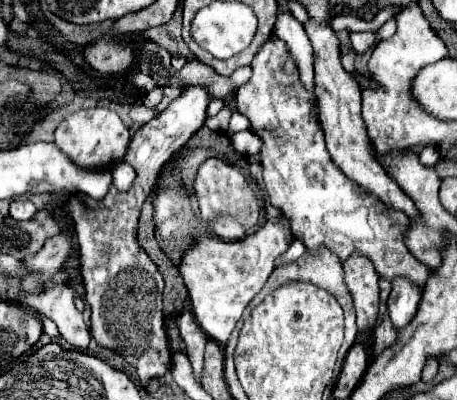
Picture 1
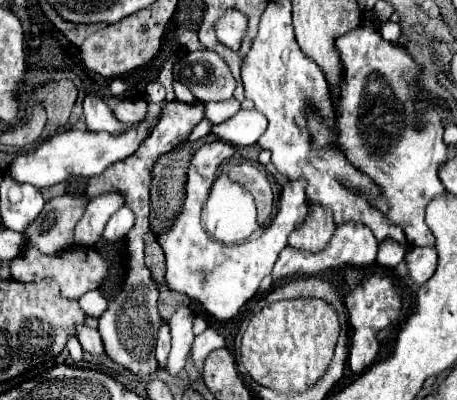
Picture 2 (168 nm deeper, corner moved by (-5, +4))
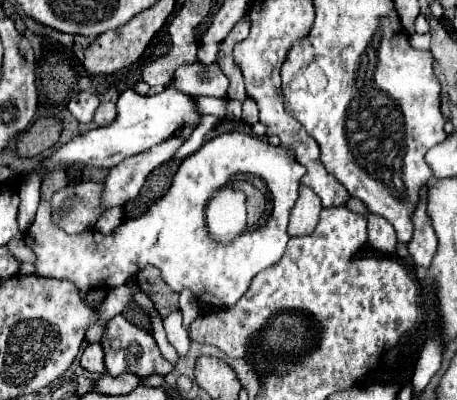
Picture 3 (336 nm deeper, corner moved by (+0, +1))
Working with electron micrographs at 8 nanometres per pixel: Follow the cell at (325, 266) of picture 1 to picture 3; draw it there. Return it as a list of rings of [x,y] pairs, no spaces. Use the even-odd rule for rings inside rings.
[[[300,185],[300,197],[290,213],[290,223],[288,223],[290,237],[312,235],[314,227],[318,225],[320,211],[322,211],[322,201],[318,199],[318,195],[310,187]]]

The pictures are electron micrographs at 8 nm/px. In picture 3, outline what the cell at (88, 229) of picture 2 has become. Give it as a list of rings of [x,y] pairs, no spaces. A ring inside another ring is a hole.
[[[174,135],[174,139],[154,145],[152,149],[138,153],[130,159],[124,159],[120,165],[110,169],[104,181],[104,189],[102,189],[102,211],[116,205],[122,207],[128,201],[136,199],[148,173],[160,163],[172,159],[174,153],[184,145],[184,141],[186,141],[184,137]]]

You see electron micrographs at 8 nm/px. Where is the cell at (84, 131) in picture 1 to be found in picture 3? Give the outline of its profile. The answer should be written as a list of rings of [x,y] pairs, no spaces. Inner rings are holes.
[[[76,93],[70,99],[68,109],[80,123],[92,123],[94,121],[94,111],[98,109],[98,105],[100,105],[100,101],[94,93]]]

